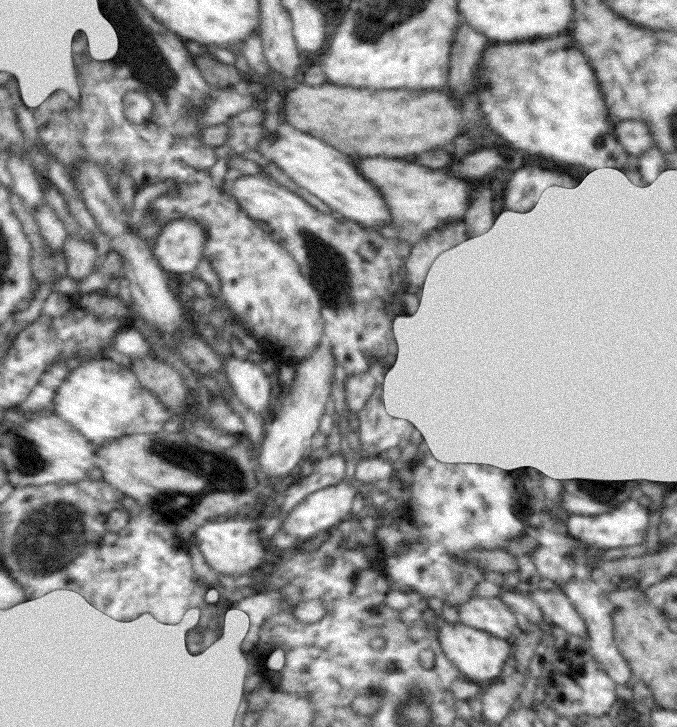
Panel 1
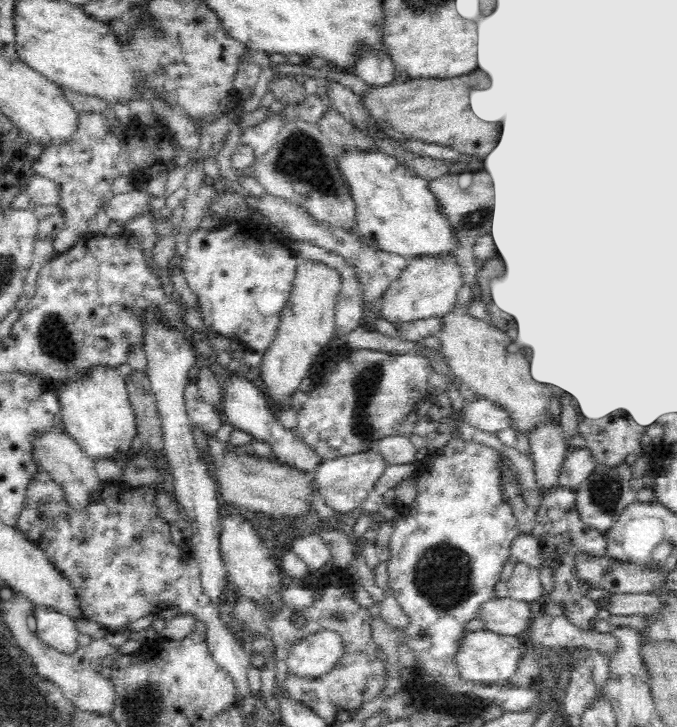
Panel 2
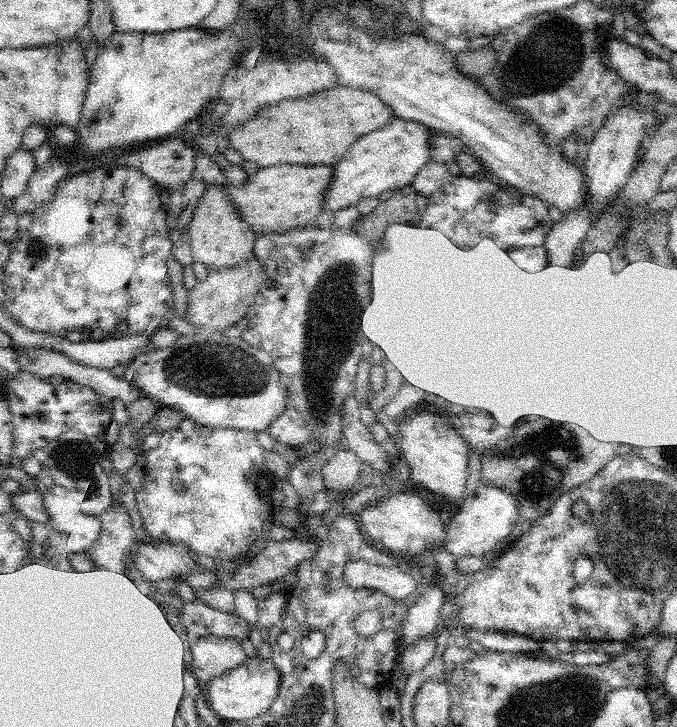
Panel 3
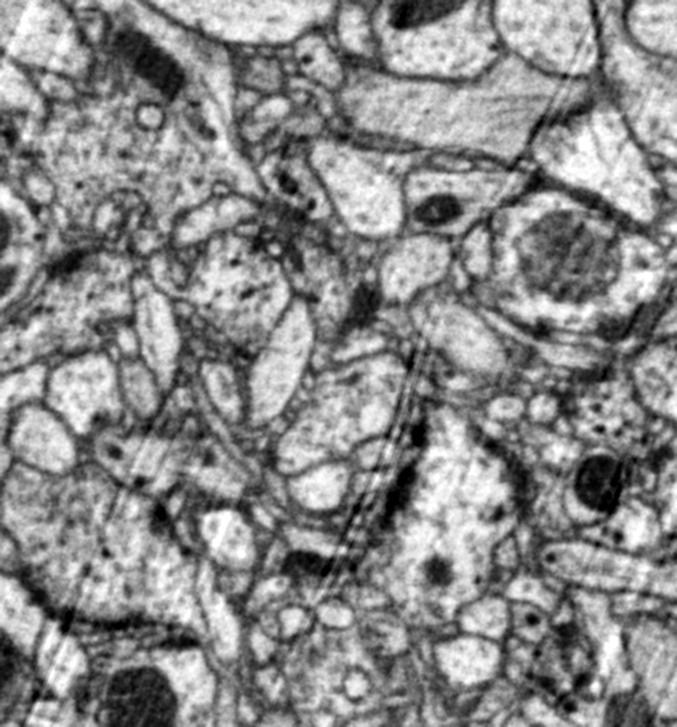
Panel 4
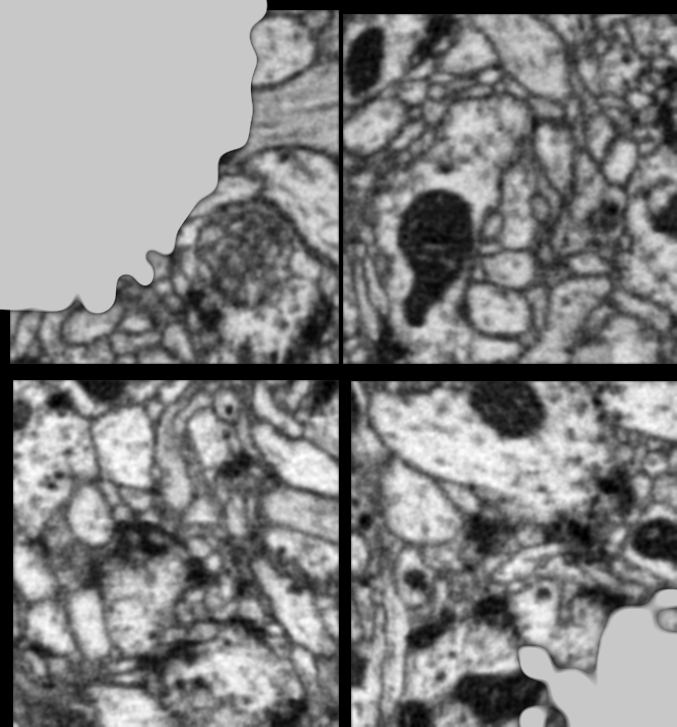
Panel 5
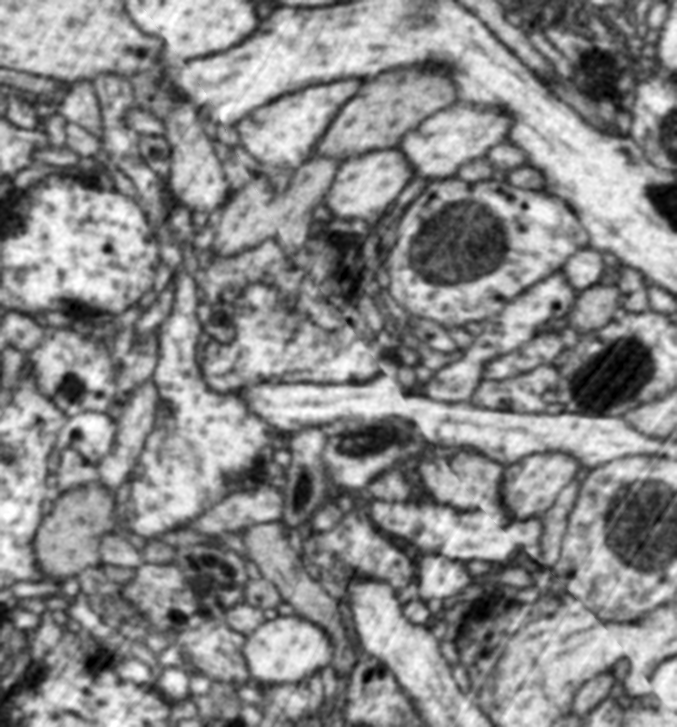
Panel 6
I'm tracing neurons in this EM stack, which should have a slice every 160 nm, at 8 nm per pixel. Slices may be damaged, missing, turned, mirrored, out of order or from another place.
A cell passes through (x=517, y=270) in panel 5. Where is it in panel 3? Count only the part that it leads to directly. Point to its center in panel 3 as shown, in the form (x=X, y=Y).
(x=216, y=654)

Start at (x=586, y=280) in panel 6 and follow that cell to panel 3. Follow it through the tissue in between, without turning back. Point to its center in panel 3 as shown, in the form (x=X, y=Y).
(x=526, y=265)

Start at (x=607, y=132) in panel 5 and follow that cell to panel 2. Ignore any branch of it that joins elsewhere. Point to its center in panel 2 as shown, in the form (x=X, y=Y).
(x=578, y=467)

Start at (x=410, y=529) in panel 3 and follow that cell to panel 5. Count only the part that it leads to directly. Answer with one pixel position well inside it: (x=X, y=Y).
(x=372, y=130)

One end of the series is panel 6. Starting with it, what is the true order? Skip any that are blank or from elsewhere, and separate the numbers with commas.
6, 3, 1, 4, 2, 5

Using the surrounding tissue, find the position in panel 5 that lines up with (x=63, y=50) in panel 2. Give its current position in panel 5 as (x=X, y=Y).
(x=406, y=427)

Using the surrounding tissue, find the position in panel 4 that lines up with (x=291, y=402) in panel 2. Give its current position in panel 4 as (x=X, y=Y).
(x=283, y=402)

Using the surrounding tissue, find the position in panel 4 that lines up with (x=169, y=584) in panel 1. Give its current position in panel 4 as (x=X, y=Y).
(x=160, y=567)

